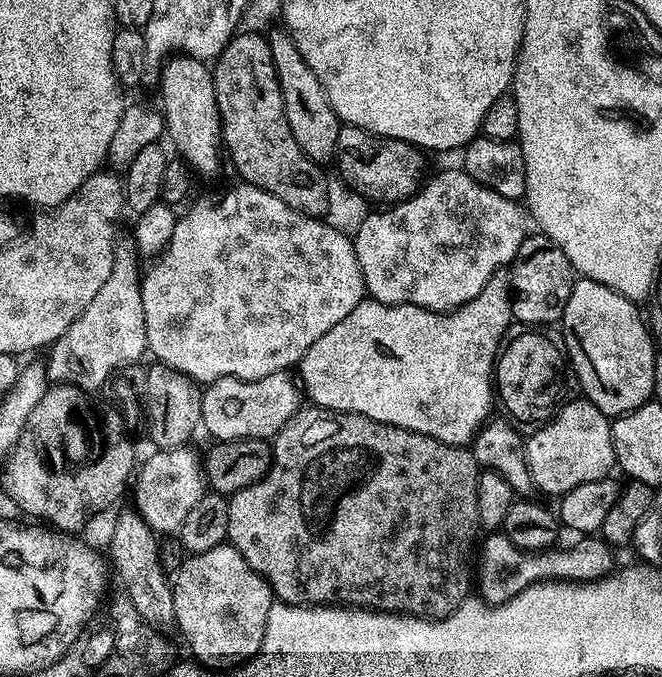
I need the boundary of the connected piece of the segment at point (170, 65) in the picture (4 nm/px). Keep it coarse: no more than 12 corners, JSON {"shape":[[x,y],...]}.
{"shape":[[165,59],[167,135],[197,173],[222,160],[212,68]]}

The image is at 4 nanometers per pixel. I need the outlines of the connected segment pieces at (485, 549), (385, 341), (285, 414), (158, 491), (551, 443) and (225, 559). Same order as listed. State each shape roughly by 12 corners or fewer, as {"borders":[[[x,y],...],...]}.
{"borders":[[[496,530],[478,548],[479,599],[504,604],[532,584],[613,575],[600,538],[519,548]],[[508,268],[450,312],[361,300],[303,395],[447,444],[494,408]],[[287,371],[203,389],[213,441],[268,440],[302,407]],[[185,446],[153,451],[135,473],[135,511],[157,534],[179,533],[205,495]],[[587,398],[527,437],[532,483],[563,494],[616,464],[612,420]],[[225,542],[171,581],[201,661],[259,652],[274,602]]]}

